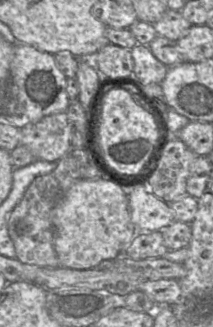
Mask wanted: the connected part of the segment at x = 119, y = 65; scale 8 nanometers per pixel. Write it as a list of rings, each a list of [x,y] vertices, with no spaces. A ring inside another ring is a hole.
[[[110,43],[105,44],[95,55],[94,65],[101,76],[121,79],[134,78],[134,62],[131,51]]]

